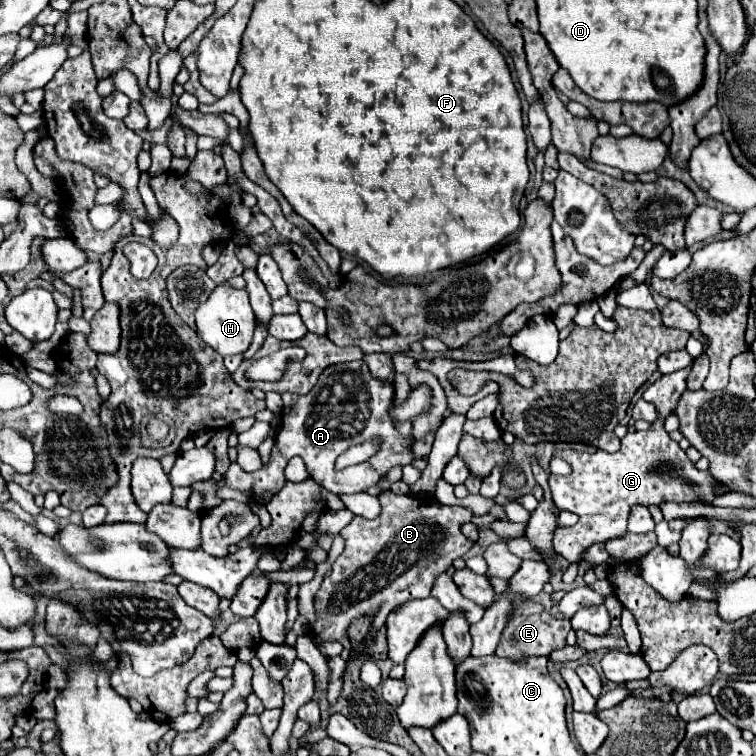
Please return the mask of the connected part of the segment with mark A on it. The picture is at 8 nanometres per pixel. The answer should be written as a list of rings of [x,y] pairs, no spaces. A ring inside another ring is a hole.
[[[363,359],[343,363],[343,365],[331,365],[323,369],[319,375],[317,385],[307,395],[297,393],[281,393],[283,397],[283,413],[281,413],[281,429],[277,433],[277,441],[273,445],[269,463],[263,465],[255,473],[245,473],[235,461],[231,461],[229,469],[223,473],[223,481],[227,487],[237,489],[247,495],[245,503],[225,501],[219,507],[213,507],[203,513],[201,517],[201,549],[215,557],[227,557],[229,547],[239,543],[247,533],[251,533],[259,525],[259,515],[253,511],[253,499],[263,499],[265,493],[277,495],[279,489],[285,485],[283,469],[289,463],[291,457],[301,455],[301,459],[307,465],[309,475],[329,489],[331,493],[359,493],[367,487],[373,487],[383,475],[389,473],[395,465],[407,465],[413,461],[411,447],[401,437],[401,433],[395,429],[393,421],[387,415],[387,407],[395,395],[395,389],[387,381],[379,381],[371,377],[367,363]],[[369,439],[379,439],[379,451],[367,459],[365,463],[357,464],[343,469],[341,473],[335,471],[333,463],[335,459],[349,449],[351,445],[365,443]],[[225,515],[237,515],[237,523],[231,529],[231,537],[223,537],[219,531],[219,521]]]

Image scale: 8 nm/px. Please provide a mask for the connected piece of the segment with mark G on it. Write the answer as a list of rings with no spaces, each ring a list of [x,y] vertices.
[[[661,419],[655,421],[649,431],[625,435],[617,453],[607,453],[603,449],[597,449],[595,453],[557,449],[553,455],[565,459],[573,469],[571,475],[549,475],[549,487],[557,509],[579,515],[579,521],[573,527],[555,529],[553,547],[569,563],[577,563],[589,545],[623,535],[633,505],[659,505],[661,501],[711,505],[715,501],[715,495],[711,493],[711,489],[715,489],[715,479],[709,469],[699,471],[695,463],[689,461],[685,451],[669,439]]]

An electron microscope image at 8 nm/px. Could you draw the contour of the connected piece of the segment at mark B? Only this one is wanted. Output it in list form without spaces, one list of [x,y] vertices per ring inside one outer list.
[[[393,491],[379,493],[381,513],[375,519],[365,519],[355,515],[353,521],[341,529],[341,537],[347,541],[345,551],[333,563],[333,571],[329,577],[323,579],[321,589],[315,595],[315,613],[317,619],[311,623],[309,633],[323,641],[339,641],[341,637],[349,637],[349,625],[359,617],[373,617],[371,633],[364,642],[366,648],[371,648],[373,635],[383,627],[387,613],[413,597],[429,597],[431,585],[439,573],[445,573],[455,557],[465,557],[465,553],[475,545],[461,533],[461,525],[473,519],[471,509],[461,505],[441,505],[427,497],[411,497],[411,495],[395,495]]]

